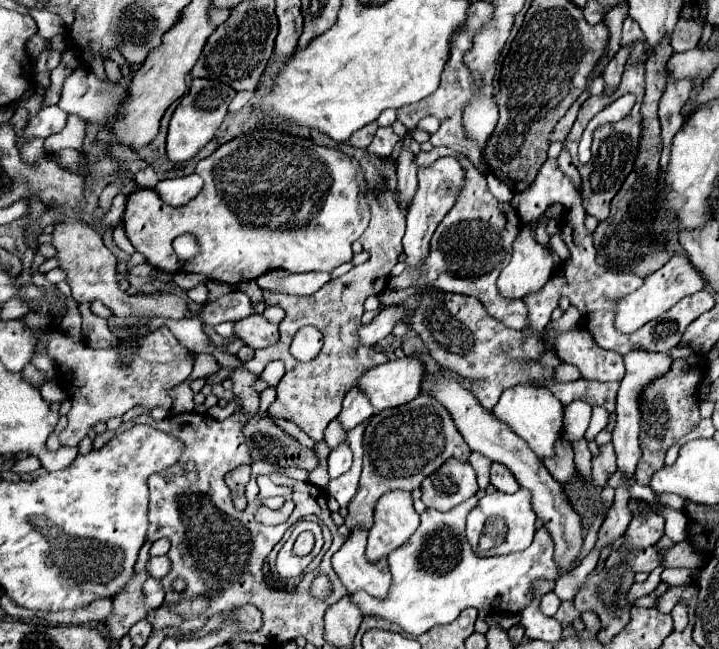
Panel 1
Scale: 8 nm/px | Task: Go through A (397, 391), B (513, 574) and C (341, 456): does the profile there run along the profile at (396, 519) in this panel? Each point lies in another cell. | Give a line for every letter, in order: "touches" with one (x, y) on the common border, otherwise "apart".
A: apart
B: touches (407, 539)
C: apart

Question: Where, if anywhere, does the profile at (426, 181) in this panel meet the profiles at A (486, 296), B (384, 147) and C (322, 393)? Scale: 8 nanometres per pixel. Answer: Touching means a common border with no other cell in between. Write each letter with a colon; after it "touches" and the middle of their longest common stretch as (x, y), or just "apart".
A: touches (446, 212)
B: apart
C: touches (404, 232)

